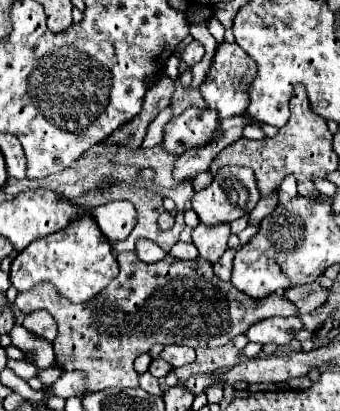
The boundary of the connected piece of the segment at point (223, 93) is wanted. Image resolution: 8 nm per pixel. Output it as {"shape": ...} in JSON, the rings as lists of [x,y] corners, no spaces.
{"shape":[[[220,42],[212,68],[208,72],[208,76],[204,78],[200,92],[208,104],[208,108],[218,110],[220,118],[228,118],[228,116],[236,116],[242,114],[248,106],[248,96],[246,96],[246,86],[252,82],[252,78],[256,76],[256,64],[254,60],[234,42],[234,44],[226,44]]]}

